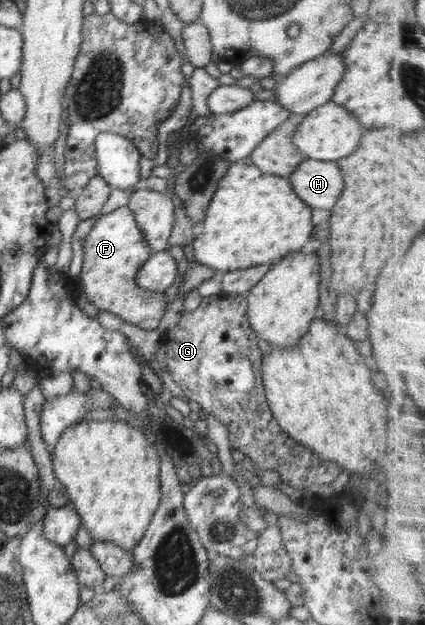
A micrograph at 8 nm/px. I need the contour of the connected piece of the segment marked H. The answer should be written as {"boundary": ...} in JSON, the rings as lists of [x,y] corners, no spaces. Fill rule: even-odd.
{"boundary":[[[305,157],[288,179],[297,197],[311,210],[333,209],[344,187],[336,161],[319,161]]]}

